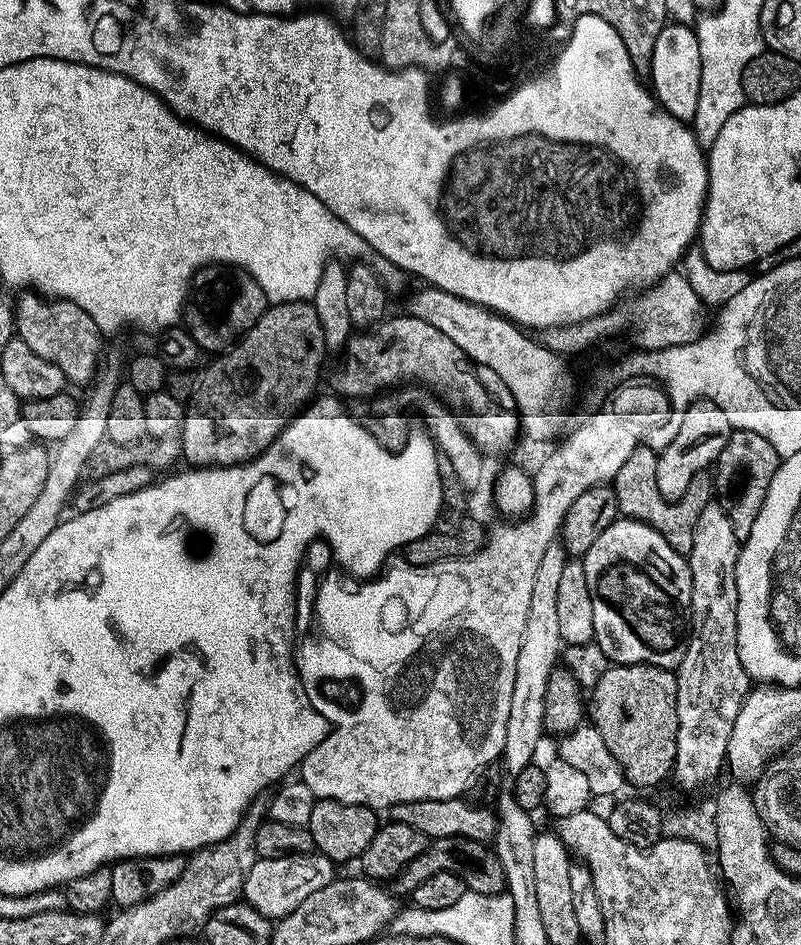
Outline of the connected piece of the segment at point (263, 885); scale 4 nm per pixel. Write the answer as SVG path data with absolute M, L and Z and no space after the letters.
M289 854L278 858L253 859L247 876L244 878L243 899L258 914L262 914L267 920L280 921L283 916L288 916L298 906L302 906L318 888L327 884L333 875L333 861L319 854Z

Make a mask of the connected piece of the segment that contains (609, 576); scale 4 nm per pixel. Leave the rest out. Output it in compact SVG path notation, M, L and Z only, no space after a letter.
M617 518L598 534L598 542L590 546L582 563L599 627L603 631L605 628L609 638L616 643L610 648L611 655L621 664L656 664L669 670L679 669L690 647L692 586L689 561L651 525L640 520Z

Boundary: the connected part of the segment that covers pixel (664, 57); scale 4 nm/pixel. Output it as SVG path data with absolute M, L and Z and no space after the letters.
M668 24L659 29L654 42L651 91L658 101L674 118L690 122L698 110L698 96L702 82L702 58L698 50L698 38L691 27L684 24Z

